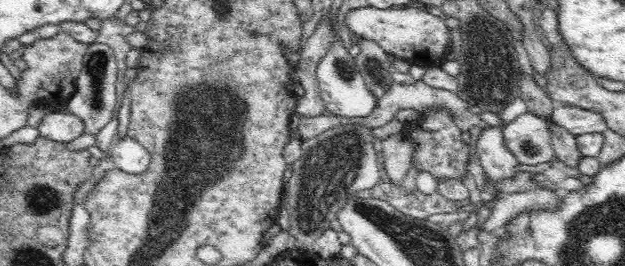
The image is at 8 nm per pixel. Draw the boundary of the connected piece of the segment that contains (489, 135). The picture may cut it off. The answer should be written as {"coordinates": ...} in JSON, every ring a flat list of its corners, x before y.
{"coordinates":[[501,127,485,128,474,146,486,179,492,179,495,185,502,179,513,178,518,172,518,159,505,145]]}

